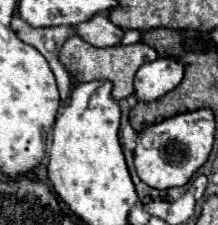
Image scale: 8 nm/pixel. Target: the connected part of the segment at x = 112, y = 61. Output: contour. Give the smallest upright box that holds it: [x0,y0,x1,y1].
[60,34,158,100]

